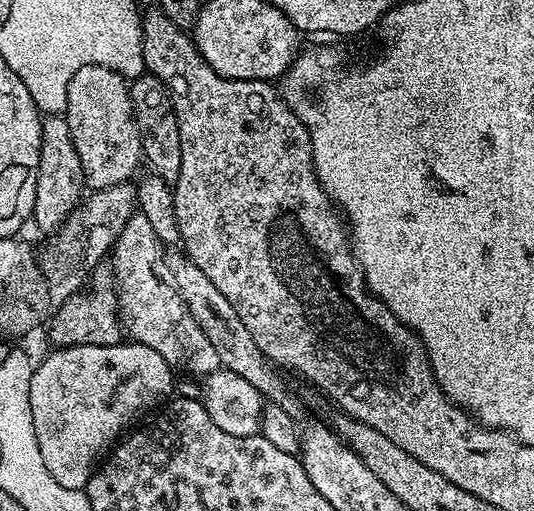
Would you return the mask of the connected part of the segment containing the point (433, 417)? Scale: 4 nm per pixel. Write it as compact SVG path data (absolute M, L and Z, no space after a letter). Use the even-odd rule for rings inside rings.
M184 31L182 36L177 36L177 32L173 32L173 48L149 48L149 58L145 61L146 69L152 75L157 76L165 84L166 90L169 92L169 97L173 103L173 109L177 115L177 121L179 122L179 138L181 139L181 149L183 150L183 162L181 163L181 173L179 178L175 182L173 188L173 201L175 202L175 218L177 219L177 225L179 226L179 232L181 234L181 244L183 245L183 251L185 255L192 258L195 262L195 266L199 266L199 270L203 270L203 274L207 274L207 278L211 278L211 282L215 282L215 286L219 290L219 294L223 294L223 298L227 298L231 306L238 312L239 318L242 320L243 325L252 334L255 342L261 348L261 351L265 354L269 360L273 361L276 365L286 364L289 368L294 368L301 376L306 376L311 383L317 388L322 388L323 391L329 392L329 396L338 404L340 411L346 416L351 416L355 420L361 420L367 426L371 426L375 430L379 430L379 434L387 434L387 438L391 438L391 442L395 442L403 450L407 450L407 454L411 454L415 458L419 458L419 454L443 454L441 448L451 448L451 446L445 446L449 442L445 440L437 440L441 442L443 446L439 444L433 444L435 440L431 438L463 438L463 426L465 426L466 418L463 418L463 414L459 414L461 405L454 404L449 399L449 395L441 388L441 383L437 381L437 377L433 374L433 361L429 358L429 352L425 349L425 341L417 335L413 329L409 328L406 324L401 322L401 319L395 315L391 309L389 309L385 303L383 303L378 296L373 295L369 291L365 283L365 274L362 270L355 270L357 258L353 254L351 247L351 236L347 231L346 221L343 219L342 213L338 211L329 195L325 193L325 187L322 186L320 178L317 176L317 170L313 166L313 143L309 137L309 130L306 128L305 123L295 115L292 110L285 104L282 93L273 89L274 85L267 80L228 80L225 76L220 76L215 70L211 70L211 66L202 56L199 54L197 45L193 43L193 37L188 31Z

